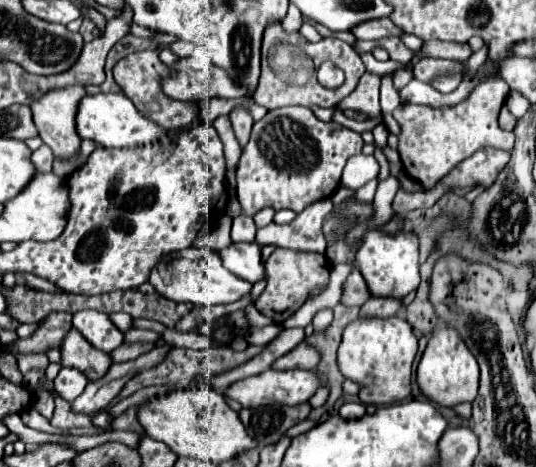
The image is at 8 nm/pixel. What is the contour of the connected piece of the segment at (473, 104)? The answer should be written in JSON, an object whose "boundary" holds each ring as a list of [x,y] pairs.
{"boundary":[[[489,78],[487,82],[479,84],[465,102],[453,106],[453,108],[429,108],[429,106],[417,106],[417,104],[399,104],[399,108],[393,112],[393,118],[399,122],[399,156],[401,162],[411,178],[421,182],[423,188],[433,188],[453,166],[457,166],[461,160],[469,158],[483,146],[495,146],[499,150],[511,150],[513,148],[513,132],[505,132],[497,124],[499,110],[509,94],[509,86],[499,78]]]}

